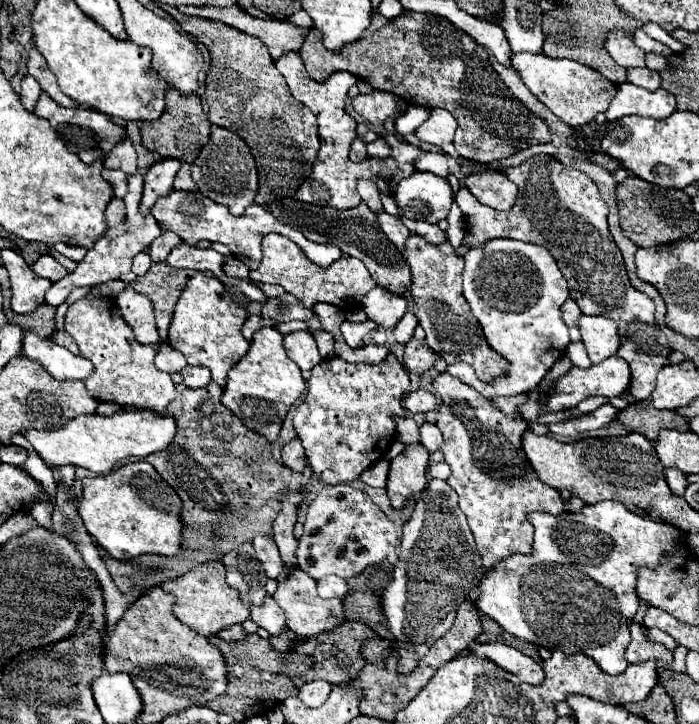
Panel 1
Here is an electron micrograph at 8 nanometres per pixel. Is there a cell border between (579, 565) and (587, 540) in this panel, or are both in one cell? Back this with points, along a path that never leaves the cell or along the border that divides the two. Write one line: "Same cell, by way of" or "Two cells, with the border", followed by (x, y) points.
Same cell, by way of (580, 553)

